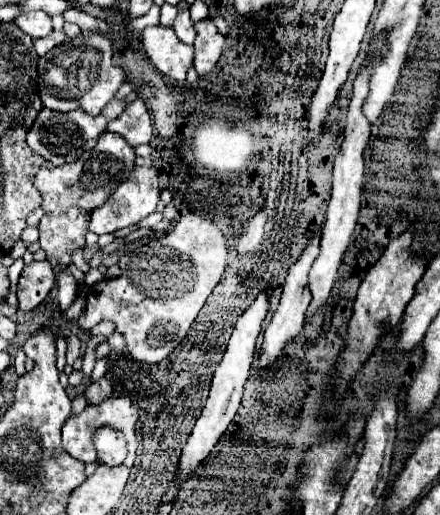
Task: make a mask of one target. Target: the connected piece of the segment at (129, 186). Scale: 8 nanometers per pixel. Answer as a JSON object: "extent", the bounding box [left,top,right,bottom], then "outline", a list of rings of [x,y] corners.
{"extent":[89,167,159,235],"outline":[[[135,167],[131,173],[133,173],[133,175],[131,175],[127,181],[123,181],[123,183],[113,191],[113,195],[105,201],[105,205],[97,207],[97,209],[91,213],[89,231],[97,233],[97,235],[113,233],[113,231],[117,231],[117,229],[123,229],[123,227],[129,227],[129,225],[139,223],[143,217],[151,215],[151,213],[157,209],[157,203],[159,203],[157,171],[155,171],[153,167]]]}

